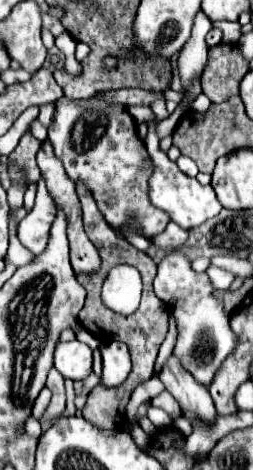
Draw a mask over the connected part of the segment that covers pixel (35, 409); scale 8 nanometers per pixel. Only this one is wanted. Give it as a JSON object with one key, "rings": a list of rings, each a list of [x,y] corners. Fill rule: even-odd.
{"rings":[[[44,388],[40,394],[38,394],[38,398],[36,398],[36,402],[34,402],[34,406],[32,406],[32,418],[40,418],[42,414],[44,414],[44,410],[46,410],[46,406],[48,406],[48,402],[50,402],[50,390],[48,388]]]}

